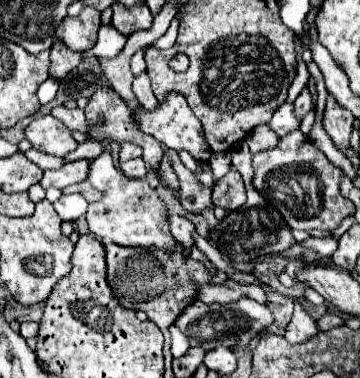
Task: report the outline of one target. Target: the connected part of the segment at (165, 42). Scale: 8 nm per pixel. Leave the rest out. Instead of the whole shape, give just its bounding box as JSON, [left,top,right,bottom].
[152,17,179,50]

